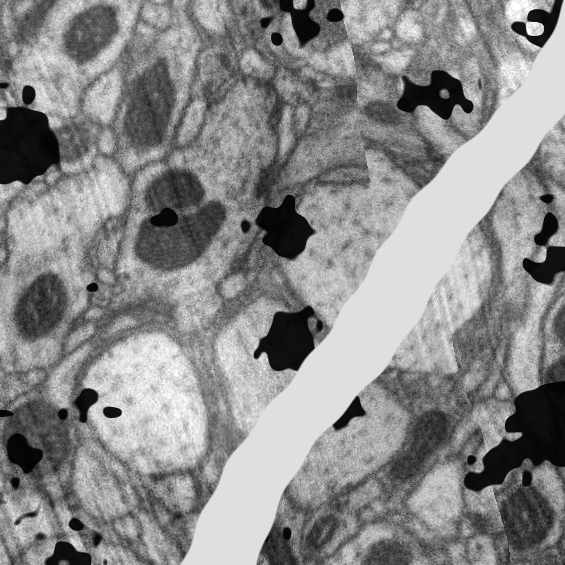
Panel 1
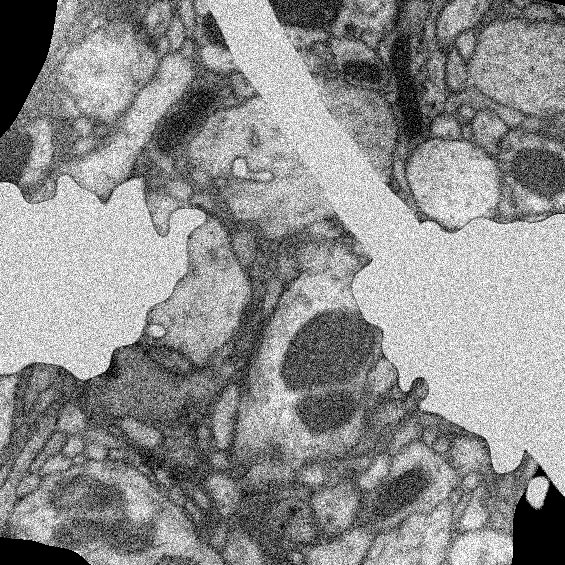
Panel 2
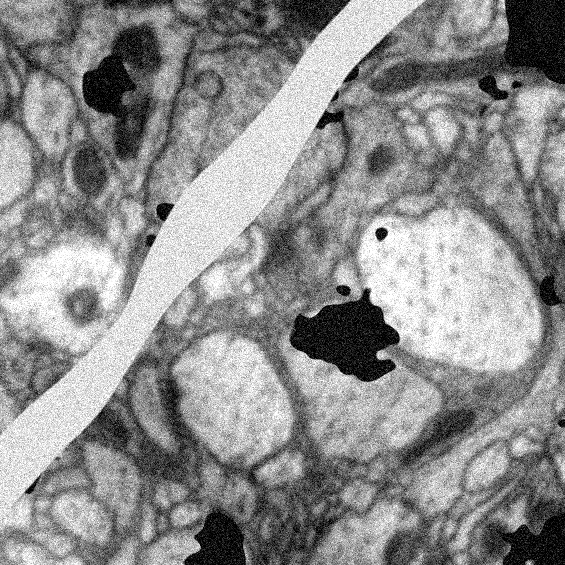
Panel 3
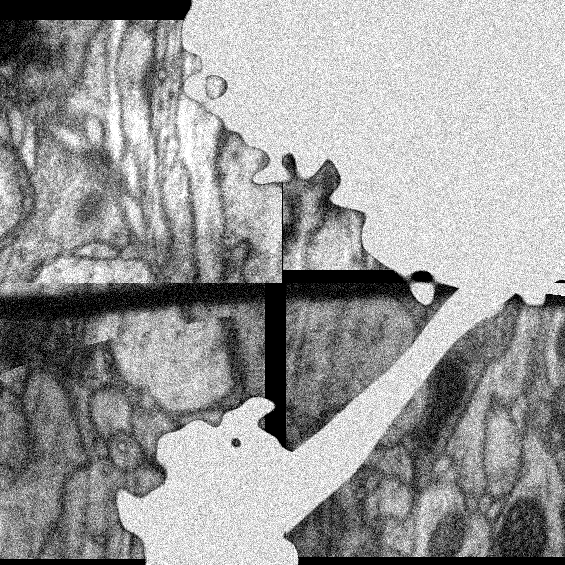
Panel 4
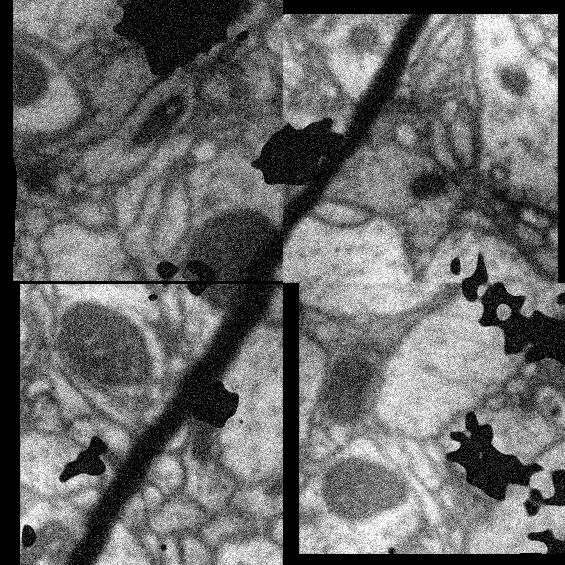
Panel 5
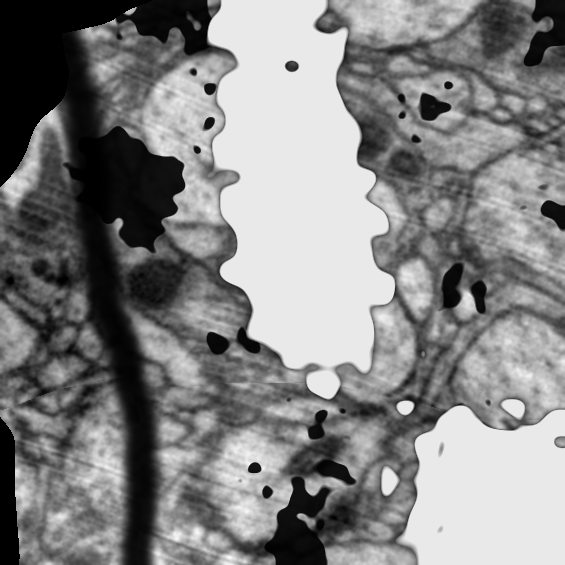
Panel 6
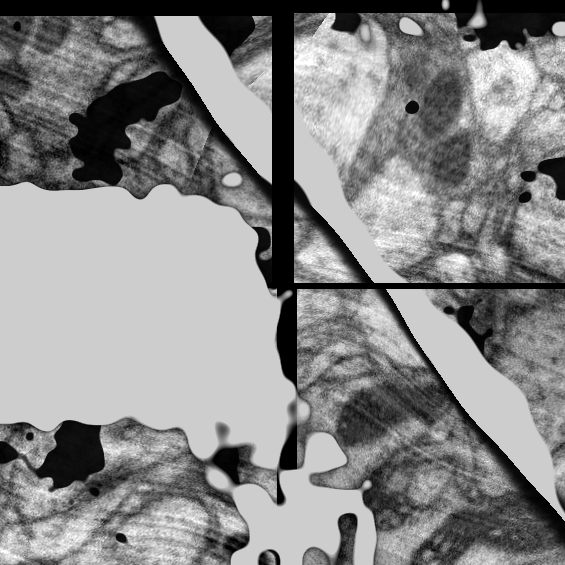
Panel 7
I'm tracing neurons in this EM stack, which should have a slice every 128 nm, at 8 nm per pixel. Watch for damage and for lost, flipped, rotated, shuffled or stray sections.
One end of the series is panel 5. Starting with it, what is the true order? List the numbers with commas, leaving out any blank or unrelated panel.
5, 2, 1, 4, 3, 6, 7

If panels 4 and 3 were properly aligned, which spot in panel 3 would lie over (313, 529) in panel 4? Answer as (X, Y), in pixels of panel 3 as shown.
(283, 538)

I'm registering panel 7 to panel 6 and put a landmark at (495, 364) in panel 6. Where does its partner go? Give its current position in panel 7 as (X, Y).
(549, 361)

